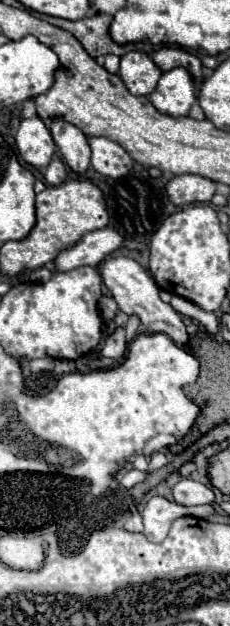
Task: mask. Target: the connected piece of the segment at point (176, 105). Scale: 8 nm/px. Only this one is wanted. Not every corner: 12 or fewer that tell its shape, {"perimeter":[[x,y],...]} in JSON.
{"perimeter":[[185,68],[161,74],[151,104],[169,116],[187,116],[197,82]]}

